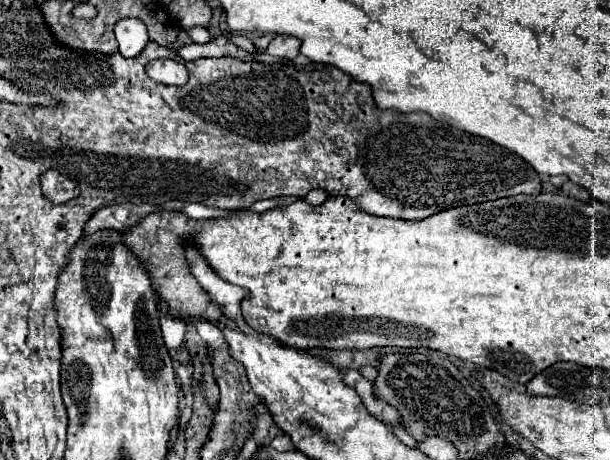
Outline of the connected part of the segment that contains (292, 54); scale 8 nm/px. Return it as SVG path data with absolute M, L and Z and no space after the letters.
M275 35L265 51L277 59L295 59L299 55L299 45L301 41L293 35Z

